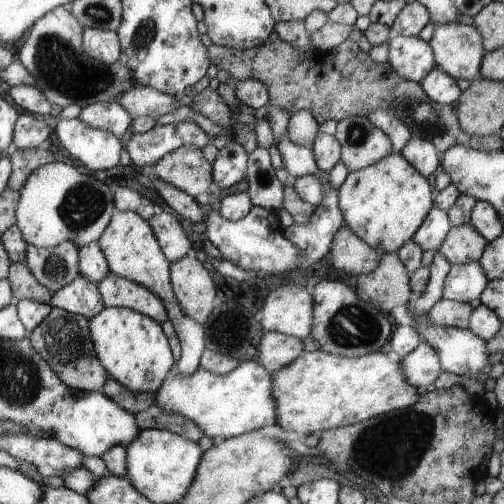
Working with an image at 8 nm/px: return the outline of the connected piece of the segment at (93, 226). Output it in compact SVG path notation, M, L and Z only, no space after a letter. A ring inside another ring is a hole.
M55 160L53 163L39 166L19 190L19 206L15 210L15 225L20 229L22 238L35 247L52 248L65 240L70 240L78 247L85 247L103 236L116 211L112 192L106 184L102 184L94 176L80 174L70 164L60 164L60 160Z

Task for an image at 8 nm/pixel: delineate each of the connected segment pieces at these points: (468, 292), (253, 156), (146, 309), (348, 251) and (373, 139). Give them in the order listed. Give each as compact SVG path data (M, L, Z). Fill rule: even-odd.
M479 262L451 265L443 284L443 298L470 303L479 298L488 281Z
M259 146L249 155L246 180L247 193L254 207L268 210L283 208L283 184L276 177L276 169L270 161L268 149Z
M108 273L99 283L100 294L106 307L122 307L147 315L156 322L164 324L168 320L163 301L151 290L138 283Z
M348 225L342 226L334 235L330 264L346 274L368 274L379 265L383 252L368 246Z
M352 116L345 118L343 121L338 121L334 136L340 143L341 161L349 173L375 165L391 153L391 140L382 130L376 128L368 118Z

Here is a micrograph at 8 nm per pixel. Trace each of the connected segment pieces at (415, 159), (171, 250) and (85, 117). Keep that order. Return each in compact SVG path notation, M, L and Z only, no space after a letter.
M412 136L406 146L403 146L401 154L426 178L434 174L440 166L441 154L436 150L436 146L418 137Z
M158 210L148 219L148 222L164 254L172 263L188 256L190 242L176 216Z
M115 100L92 103L91 105L83 104L81 113L77 118L86 126L108 131L120 140L126 134L133 119L128 111Z

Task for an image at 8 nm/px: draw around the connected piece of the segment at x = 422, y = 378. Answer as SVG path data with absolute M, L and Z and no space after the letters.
M424 341L403 358L402 369L407 381L416 388L432 386L442 372L438 354Z

